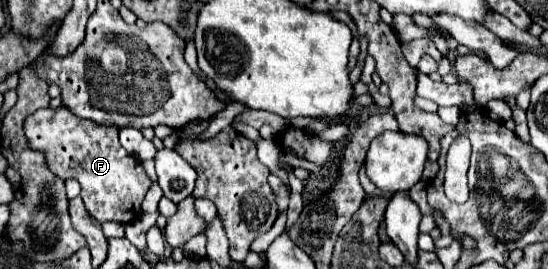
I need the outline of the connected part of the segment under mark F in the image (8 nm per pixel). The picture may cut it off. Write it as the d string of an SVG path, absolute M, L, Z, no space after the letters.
M43 108L27 116L23 126L29 146L45 154L47 168L59 178L75 178L81 184L85 208L97 222L131 222L141 214L141 202L151 186L151 178L121 144L115 126L97 126L91 120L79 118L67 108Z

